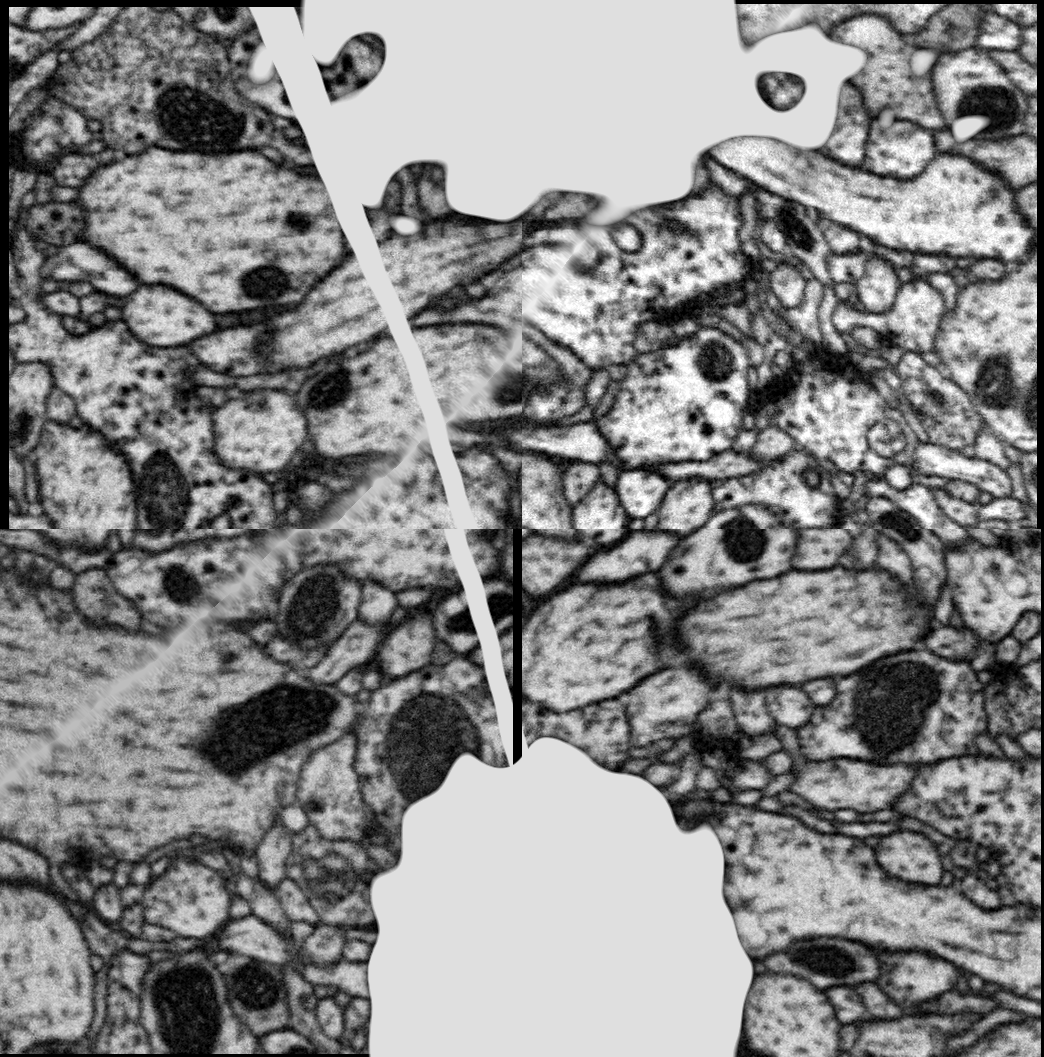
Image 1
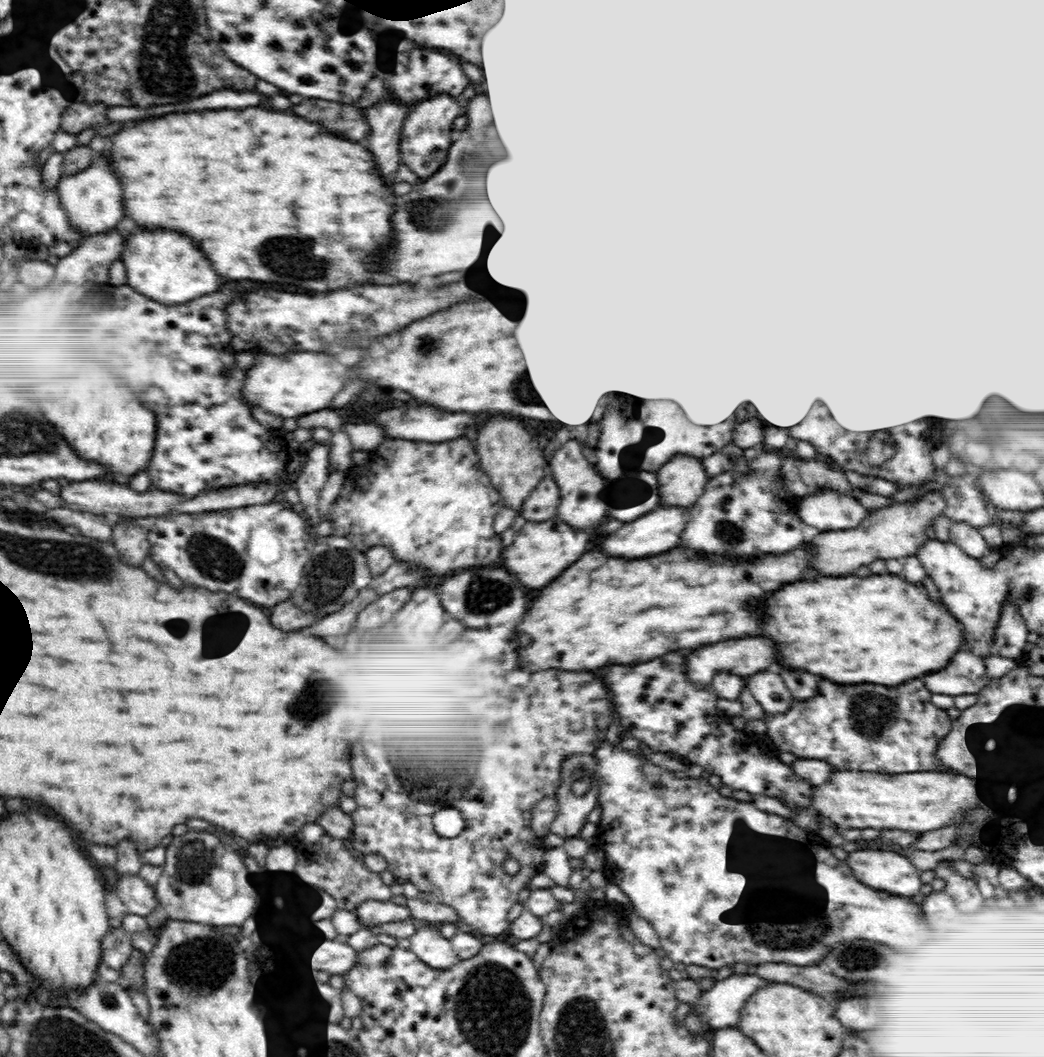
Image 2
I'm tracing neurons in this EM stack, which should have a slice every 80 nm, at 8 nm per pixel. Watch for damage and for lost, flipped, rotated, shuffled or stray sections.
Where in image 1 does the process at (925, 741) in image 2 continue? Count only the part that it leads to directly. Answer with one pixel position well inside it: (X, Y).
(910, 709)

